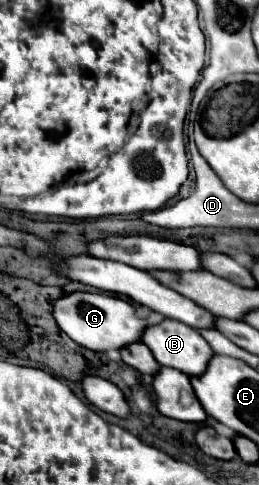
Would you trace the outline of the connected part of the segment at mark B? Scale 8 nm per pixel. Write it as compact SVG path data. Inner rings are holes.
M169 318L161 320L159 324L149 324L141 334L141 342L151 350L157 364L175 368L189 376L197 376L199 372L203 372L205 364L209 362L209 356L213 354L209 344L199 336L199 332L195 328L189 328L187 324L181 324L181 322L169 320Z

